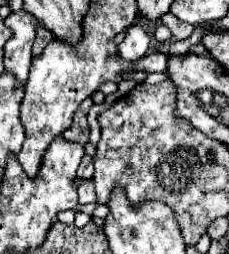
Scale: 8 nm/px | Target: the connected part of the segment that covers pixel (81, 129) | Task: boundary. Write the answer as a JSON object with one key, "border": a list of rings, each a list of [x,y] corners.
{"border":[[[89,97],[89,99],[85,99],[83,103],[81,103],[81,107],[77,109],[77,115],[73,115],[73,123],[71,123],[71,127],[69,127],[69,131],[65,131],[63,133],[63,137],[65,139],[69,139],[69,141],[77,141],[77,143],[81,143],[81,145],[85,145],[87,141],[89,141],[89,125],[87,125],[87,111],[89,111],[89,107],[93,105],[93,99]]]}

